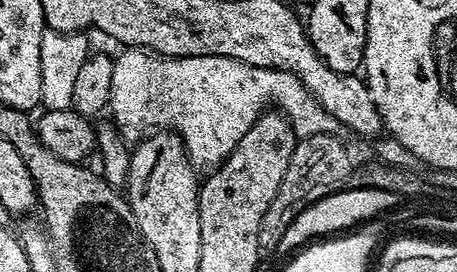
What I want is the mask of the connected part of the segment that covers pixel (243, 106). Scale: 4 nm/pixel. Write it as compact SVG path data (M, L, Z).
M129 48L121 51L121 56L117 55L114 59L114 79L110 81L110 98L108 99L108 108L112 117L111 123L115 125L117 132L128 142L139 142L149 135L153 130L171 130L177 133L180 141L184 143L184 149L188 152L188 158L193 165L212 164L219 165L234 150L234 146L238 146L238 142L242 138L242 134L246 134L246 130L250 130L250 126L254 126L254 122L260 116L260 113L268 109L279 110L283 116L292 125L292 131L297 137L303 138L313 136L314 134L336 134L341 131L340 123L337 122L330 114L326 114L324 107L319 104L306 90L306 86L296 77L295 72L287 72L286 70L278 70L277 68L259 68L258 66L250 66L241 60L234 58L226 58L225 56L157 56L147 50L139 48Z

